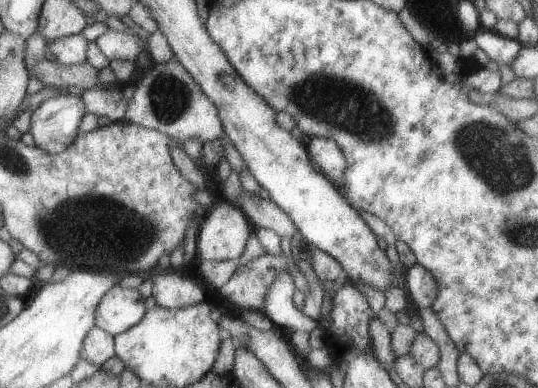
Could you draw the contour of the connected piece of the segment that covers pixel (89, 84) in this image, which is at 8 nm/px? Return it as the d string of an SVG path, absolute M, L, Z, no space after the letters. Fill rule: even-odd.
M36 31L26 40L24 46L24 64L30 76L34 76L43 86L80 86L88 90L101 85L99 70L88 61L72 66L46 59L47 42Z

